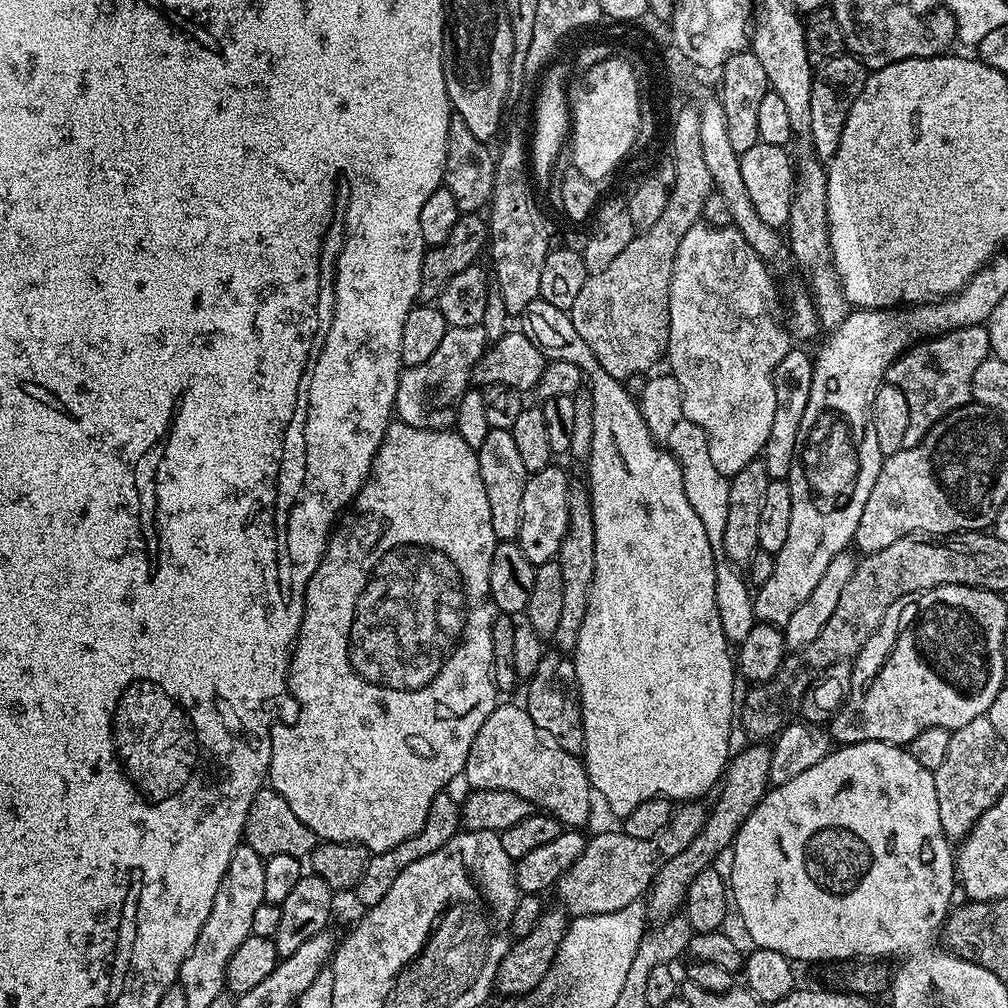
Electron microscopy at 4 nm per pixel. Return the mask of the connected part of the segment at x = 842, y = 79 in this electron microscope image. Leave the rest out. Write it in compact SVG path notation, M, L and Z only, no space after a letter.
M847 54L833 56L815 69L810 90L810 148L821 162L834 158L846 126L846 114L850 114L850 106L854 106L865 79L864 65L855 56Z

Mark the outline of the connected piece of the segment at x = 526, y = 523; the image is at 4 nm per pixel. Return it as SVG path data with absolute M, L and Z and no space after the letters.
M555 463L547 464L542 470L529 475L526 486L522 490L522 526L518 541L522 554L530 558L534 565L545 564L556 559L562 546L562 538L566 538L566 530L570 522L570 502L568 489L570 481L562 469Z

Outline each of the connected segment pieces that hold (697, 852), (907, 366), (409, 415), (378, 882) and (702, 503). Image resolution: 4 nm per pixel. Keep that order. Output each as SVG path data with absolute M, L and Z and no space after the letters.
M752 742L749 745L745 752L740 752L737 756L735 753L729 759L728 766L724 769L724 775L718 785L718 791L715 793L717 794L716 805L711 805L698 838L694 838L694 842L690 842L690 846L686 846L682 854L670 858L670 862L666 862L662 870L658 870L652 887L646 893L649 921L666 920L669 916L681 911L690 882L694 882L694 878L702 874L702 870L713 867L717 863L716 859L719 858L720 852L727 853L731 849L738 830L746 822L746 818L750 818L750 814L756 809L764 793L768 791L772 749L764 742Z
M975 324L969 328L954 328L951 332L941 332L939 336L925 338L906 349L888 367L887 383L906 394L910 406L910 426L906 426L904 447L909 448L922 438L946 414L972 400L972 379L974 370L989 359L987 327Z
M483 324L448 328L438 350L422 362L422 366L404 368L396 391L395 415L399 423L418 426L426 430L451 429L456 422L458 402L472 384L472 371L489 346Z
M448 790L439 792L434 802L430 802L430 814L426 814L426 822L422 830L414 834L414 838L406 838L406 842L398 842L398 846L385 852L375 853L369 859L366 870L354 889L354 895L364 903L365 909L373 908L378 902L382 902L382 898L386 898L390 886L394 886L394 881L398 879L398 874L402 874L402 870L406 870L410 862L418 862L418 858L426 858L426 854L434 854L434 850L442 850L442 846L446 846L446 842L450 842L450 838L454 838L457 832L461 831L461 801L455 800L450 793L451 791Z
M670 374L655 376L645 379L644 389L638 395L640 413L657 444L668 449L678 462L682 470L682 486L686 486L686 499L690 506L694 506L694 514L698 514L702 521L706 538L710 538L710 546L714 550L721 549L722 534L726 534L726 514L730 507L729 477L718 474L710 458L708 436L703 428L694 426L694 422L686 418L682 410L682 390L676 379Z

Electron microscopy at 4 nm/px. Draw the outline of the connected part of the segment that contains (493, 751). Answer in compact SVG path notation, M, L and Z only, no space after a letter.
M501 703L482 722L482 730L478 730L474 746L470 746L462 776L468 779L469 789L510 790L510 794L526 798L539 811L547 812L572 830L583 829L592 812L594 793L583 759L562 750L550 734L538 730L527 707L521 705L519 708L516 704Z

